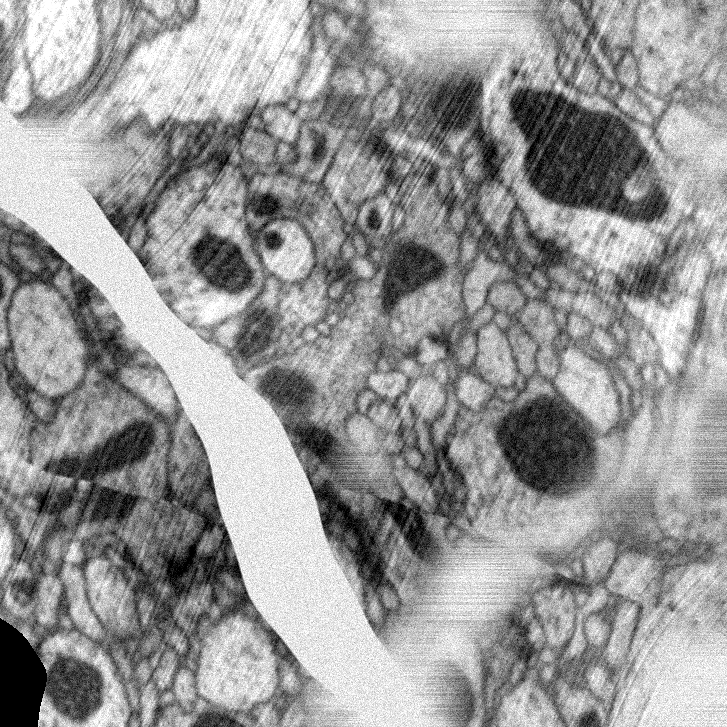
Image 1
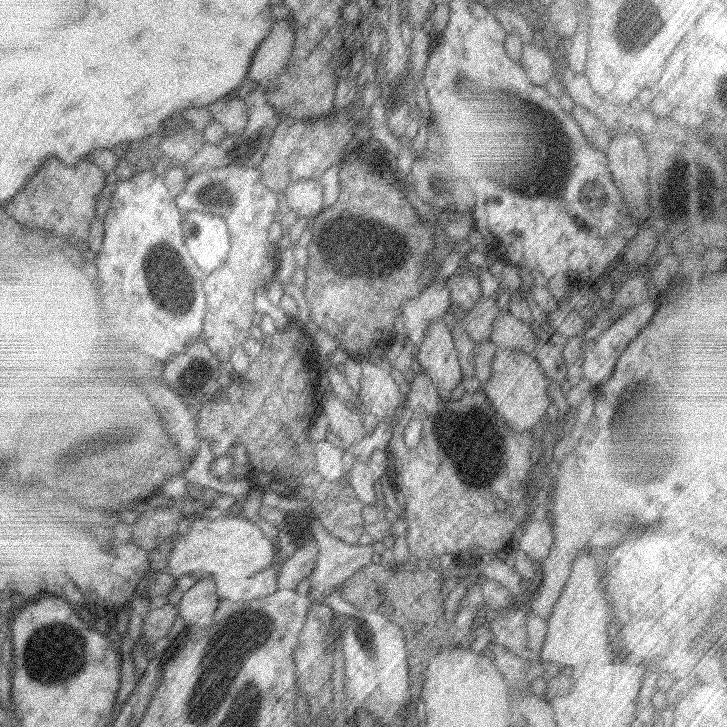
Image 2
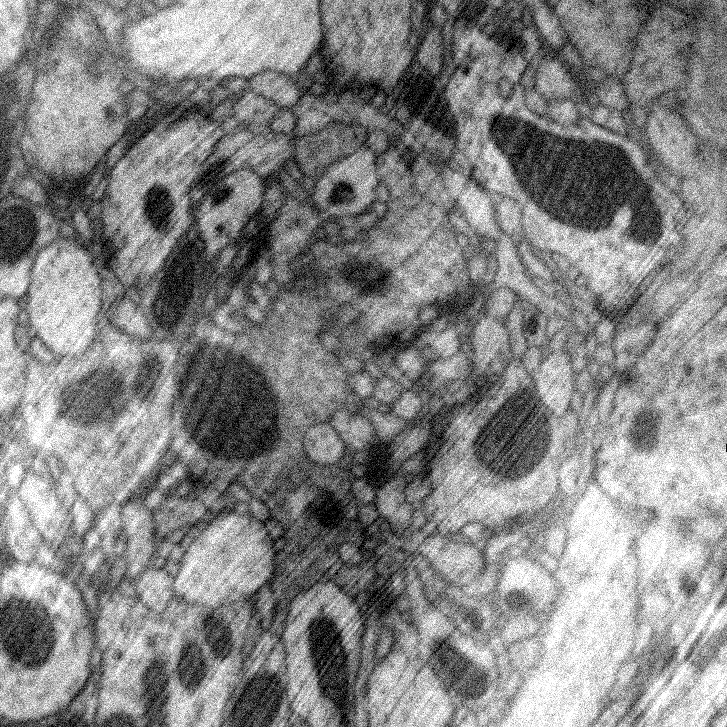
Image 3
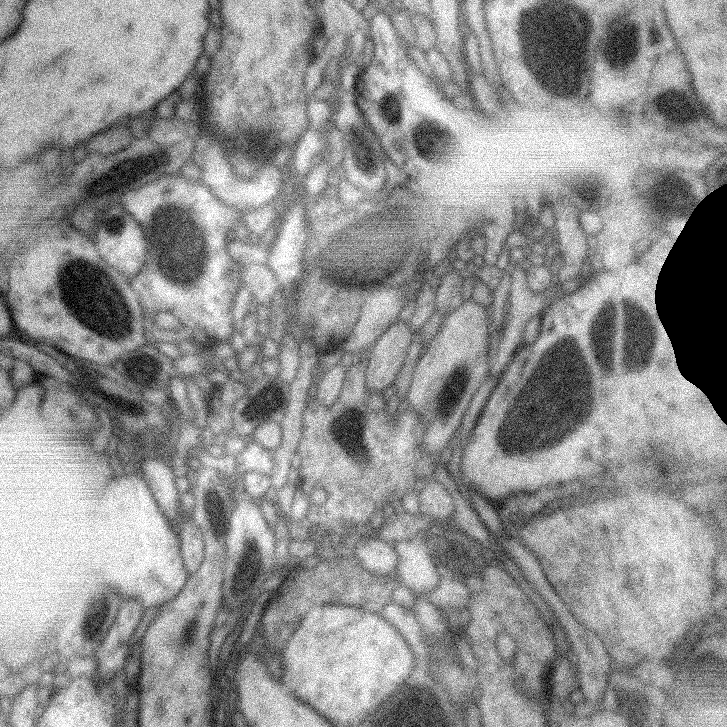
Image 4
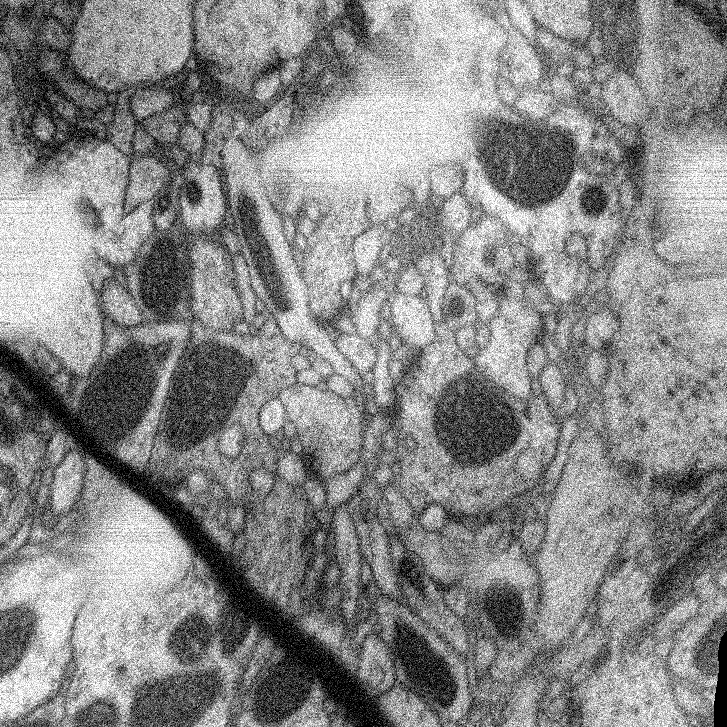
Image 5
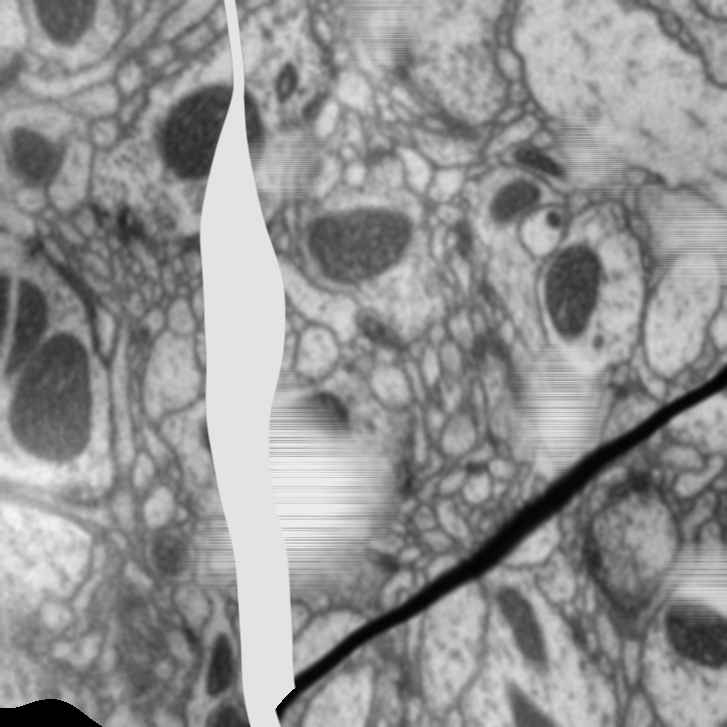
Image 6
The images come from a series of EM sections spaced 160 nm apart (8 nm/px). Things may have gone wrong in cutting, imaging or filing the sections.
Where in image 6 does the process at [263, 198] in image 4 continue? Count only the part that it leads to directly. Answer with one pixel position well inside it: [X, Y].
[518, 133]

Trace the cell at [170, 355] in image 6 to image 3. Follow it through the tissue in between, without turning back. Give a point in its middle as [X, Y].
[554, 378]

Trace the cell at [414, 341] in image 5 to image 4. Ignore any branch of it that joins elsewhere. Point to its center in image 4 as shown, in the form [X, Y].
[386, 360]

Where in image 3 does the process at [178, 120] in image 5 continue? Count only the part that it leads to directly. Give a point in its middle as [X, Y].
[248, 106]

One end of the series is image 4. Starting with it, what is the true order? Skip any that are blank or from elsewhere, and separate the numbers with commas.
4, 6, 2, 1, 3, 5

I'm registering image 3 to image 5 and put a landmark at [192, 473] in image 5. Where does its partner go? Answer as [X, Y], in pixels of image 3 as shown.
[229, 487]

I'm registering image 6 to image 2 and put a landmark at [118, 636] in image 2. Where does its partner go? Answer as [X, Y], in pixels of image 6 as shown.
[627, 608]

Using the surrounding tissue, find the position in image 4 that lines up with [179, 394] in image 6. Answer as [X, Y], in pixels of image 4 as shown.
[437, 389]

